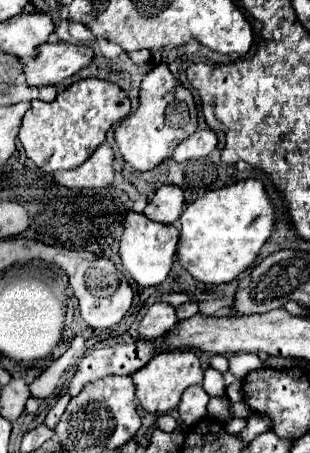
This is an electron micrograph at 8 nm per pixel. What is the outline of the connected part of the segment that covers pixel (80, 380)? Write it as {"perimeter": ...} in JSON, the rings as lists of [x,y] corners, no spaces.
{"perimeter":[[[135,340],[131,344],[117,344],[111,348],[97,348],[87,354],[69,384],[69,394],[77,396],[87,382],[99,380],[103,376],[127,376],[141,370],[161,346],[149,340]]]}

